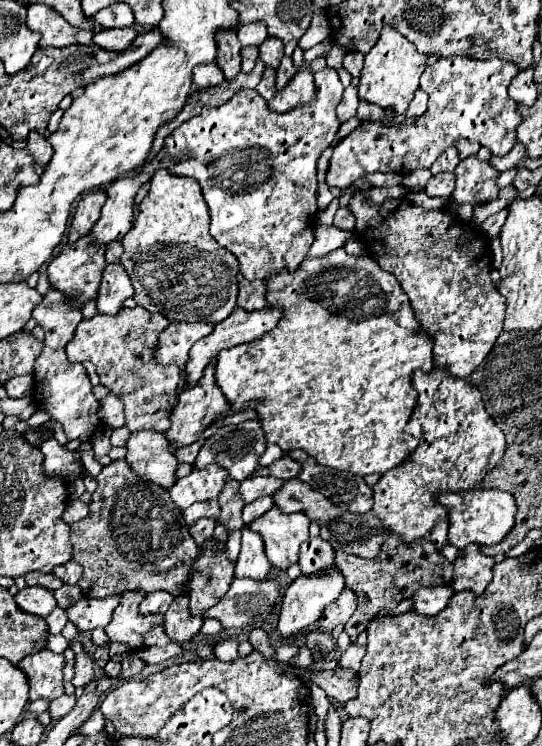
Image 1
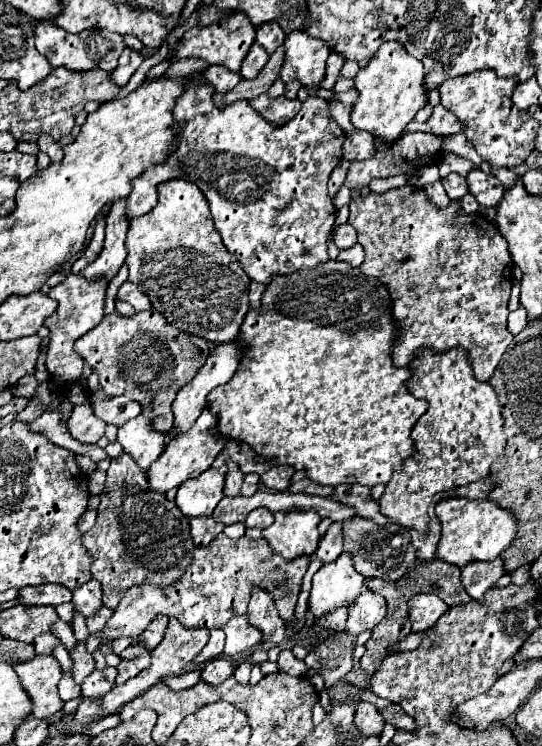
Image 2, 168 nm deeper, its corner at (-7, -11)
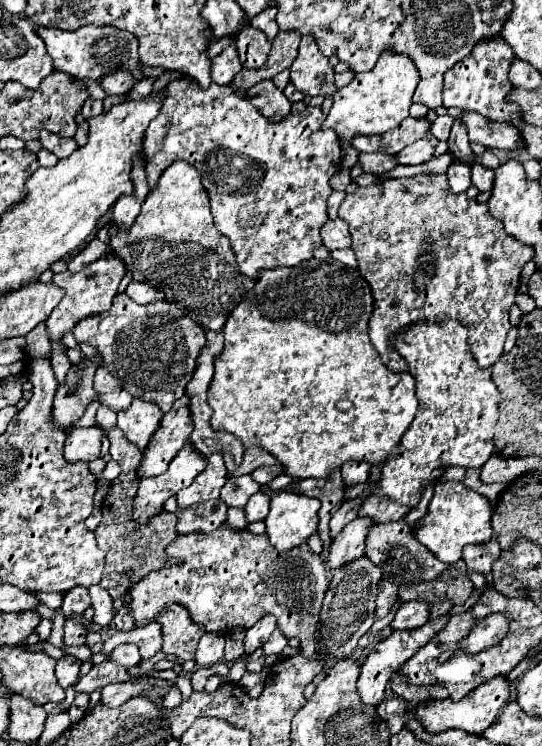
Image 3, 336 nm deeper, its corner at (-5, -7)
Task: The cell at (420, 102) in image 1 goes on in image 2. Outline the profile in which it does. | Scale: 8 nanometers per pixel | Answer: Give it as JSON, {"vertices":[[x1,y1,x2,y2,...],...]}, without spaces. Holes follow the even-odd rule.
{"vertices":[[442,105,434,107,434,115,428,119,434,135,454,135,462,133,462,123,458,123,458,117,450,111,446,111]]}

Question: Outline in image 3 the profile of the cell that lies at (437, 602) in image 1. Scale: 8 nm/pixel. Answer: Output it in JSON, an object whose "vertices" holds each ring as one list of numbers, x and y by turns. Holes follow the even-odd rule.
{"vertices":[[408,601,402,603,392,619,392,629,412,629,422,627,430,617,430,603,424,601]]}

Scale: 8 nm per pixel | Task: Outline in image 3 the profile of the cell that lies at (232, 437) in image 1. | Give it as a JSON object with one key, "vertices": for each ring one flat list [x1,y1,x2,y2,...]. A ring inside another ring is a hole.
{"vertices":[[240,475,240,477,230,477,226,485,222,487,220,499,228,507,244,507,250,495,260,491,260,485,252,479,252,475]]}

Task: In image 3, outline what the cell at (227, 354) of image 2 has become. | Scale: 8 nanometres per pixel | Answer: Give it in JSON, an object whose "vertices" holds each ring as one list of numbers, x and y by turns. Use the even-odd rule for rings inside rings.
{"vertices":[[184,395,176,399,172,409,162,417,160,429,156,431,148,451,144,451,144,459,138,467,140,477,162,475,168,469,168,463,174,459,176,451,186,443,192,433,192,417,190,417,190,397]]}

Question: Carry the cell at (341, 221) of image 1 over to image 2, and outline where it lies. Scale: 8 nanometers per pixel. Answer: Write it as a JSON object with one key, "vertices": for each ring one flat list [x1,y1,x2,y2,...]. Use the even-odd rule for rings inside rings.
{"vertices":[[344,223,344,225,338,225,334,229,334,235,332,235,332,241,334,245,338,247,338,251,344,251,344,249,350,249,352,245,356,245,356,231,350,223]]}

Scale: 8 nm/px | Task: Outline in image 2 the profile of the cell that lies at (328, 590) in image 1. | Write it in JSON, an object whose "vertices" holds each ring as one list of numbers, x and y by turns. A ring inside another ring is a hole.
{"vertices":[[342,553,336,561,324,563,314,575,310,591,310,611,314,617,326,615,340,605,352,605,360,595,364,577,354,569,350,555]]}

